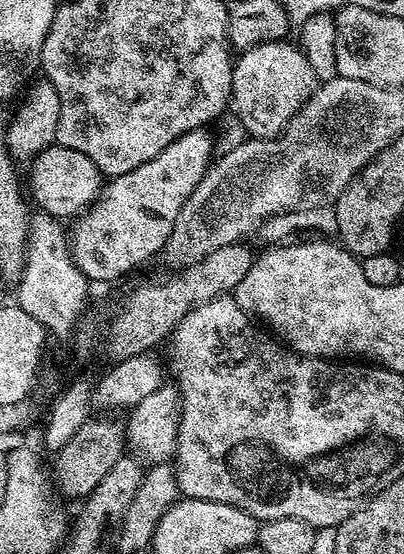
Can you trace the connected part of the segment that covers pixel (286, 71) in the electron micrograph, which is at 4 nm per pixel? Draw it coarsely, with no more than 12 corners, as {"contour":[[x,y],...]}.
{"contour":[[295,42],[259,43],[232,64],[235,122],[283,131],[318,86]]}

